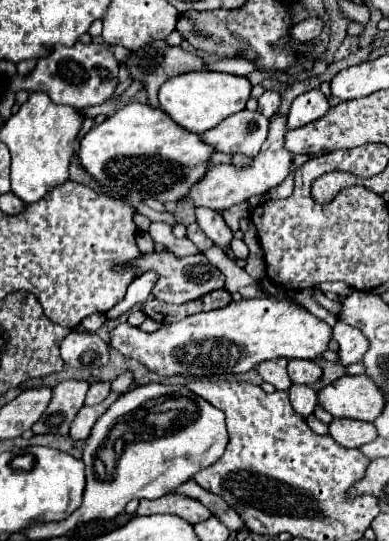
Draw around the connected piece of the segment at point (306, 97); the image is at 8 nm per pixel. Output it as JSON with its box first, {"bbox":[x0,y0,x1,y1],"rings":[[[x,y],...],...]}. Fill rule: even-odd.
{"bbox":[288,90,328,128],"rings":[[[310,90],[300,94],[288,112],[288,128],[300,128],[316,118],[322,118],[328,112],[328,98],[320,90]]]}

